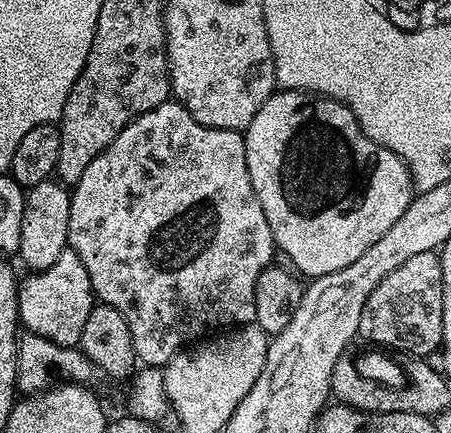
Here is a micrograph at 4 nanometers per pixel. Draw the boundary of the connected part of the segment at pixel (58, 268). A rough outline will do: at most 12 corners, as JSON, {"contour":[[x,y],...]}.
{"contour":[[69,249],[19,285],[30,334],[78,347],[97,302]]}

